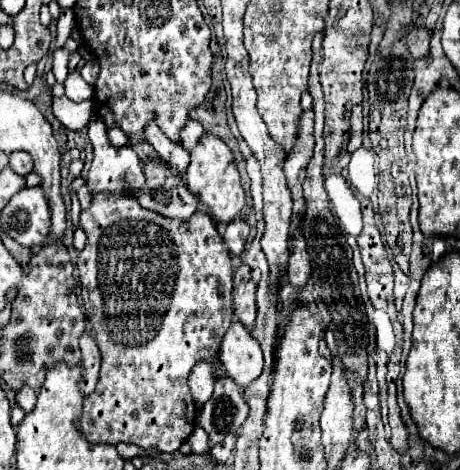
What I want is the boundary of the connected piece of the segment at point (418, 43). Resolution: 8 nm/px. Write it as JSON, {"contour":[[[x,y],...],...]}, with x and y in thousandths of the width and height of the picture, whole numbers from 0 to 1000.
{"contour":[[[909,57],[909,62],[891,66],[891,74],[887,74],[887,104],[896,109],[900,126],[913,126],[913,121],[930,117],[930,104],[935,104],[930,91],[935,91],[935,66],[930,62]]]}

